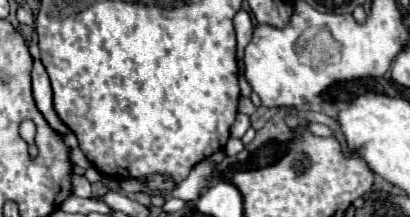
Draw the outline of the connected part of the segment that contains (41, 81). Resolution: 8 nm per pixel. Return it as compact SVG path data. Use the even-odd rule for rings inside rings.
M34 61L34 69L32 69L32 95L34 95L34 103L36 103L38 111L46 117L48 125L54 131L68 133L68 127L58 119L58 115L54 111L50 79L48 79L48 73L46 73L46 69L44 69L44 65L40 61Z

